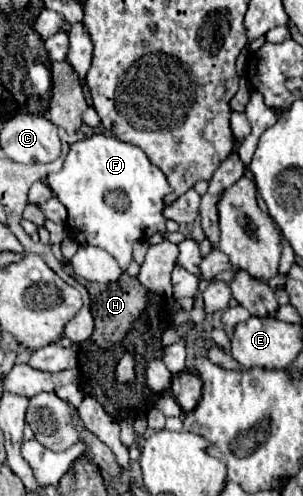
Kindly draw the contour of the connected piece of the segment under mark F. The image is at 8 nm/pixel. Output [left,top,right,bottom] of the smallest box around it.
[47,134,171,270]

